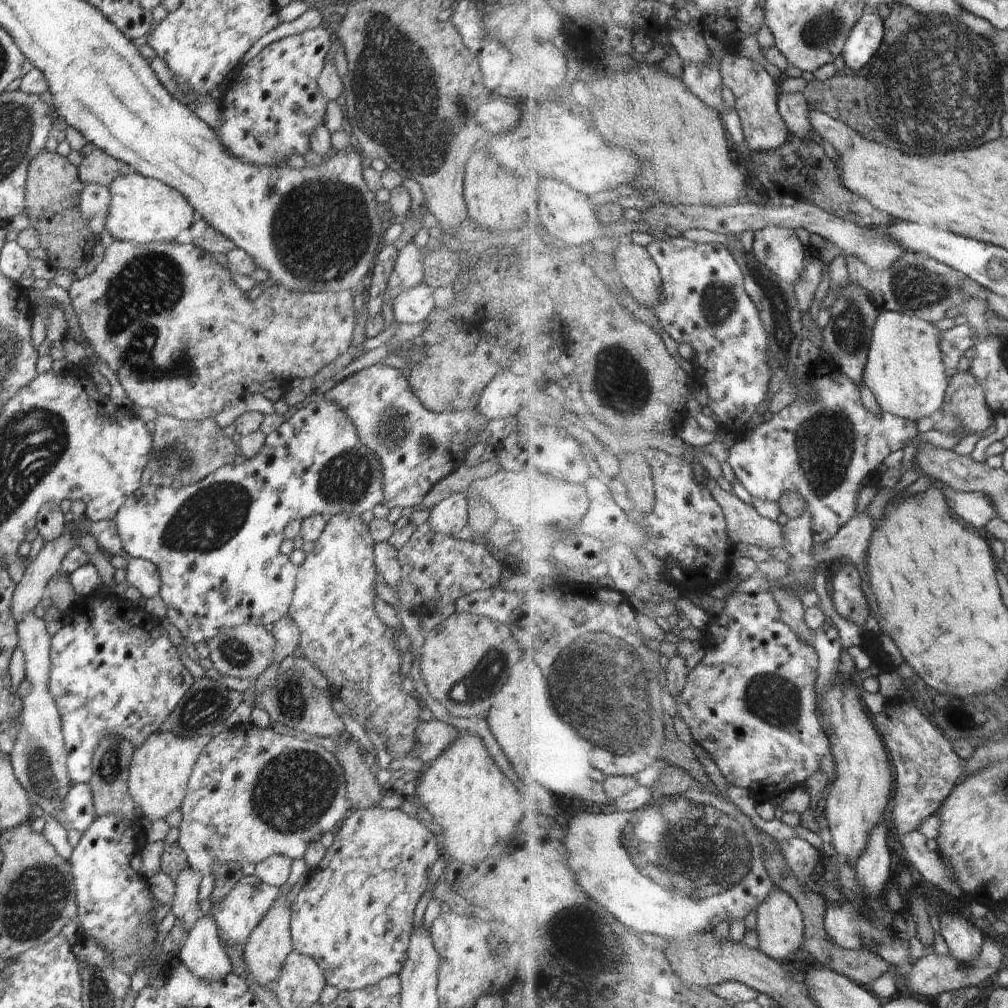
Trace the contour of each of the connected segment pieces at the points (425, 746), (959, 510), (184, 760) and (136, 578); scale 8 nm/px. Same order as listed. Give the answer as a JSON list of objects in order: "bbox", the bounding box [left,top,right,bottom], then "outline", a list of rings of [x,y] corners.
[{"bbox":[412,719,459,767],"outline":[[[435,719],[430,722],[420,722],[416,731],[417,744],[412,750],[412,755],[420,758],[426,767],[430,767],[432,762],[439,758],[459,736],[456,727]]]},{"bbox":[944,487,999,531],"outline":[[[949,487],[944,489],[944,494],[956,513],[978,530],[984,531],[990,520],[999,517],[991,497],[982,492],[960,492],[954,487]]]},{"bbox":[128,730,212,825],"outline":[[[159,730],[134,750],[129,769],[128,795],[132,798],[135,807],[140,810],[143,825],[149,825],[157,819],[166,819],[168,814],[182,807],[194,764],[198,761],[204,746],[212,740],[212,735],[181,738]]]},{"bbox":[127,557,161,600],"outline":[[[127,557],[127,584],[140,591],[147,600],[160,595],[161,577],[157,567],[149,561]]]}]

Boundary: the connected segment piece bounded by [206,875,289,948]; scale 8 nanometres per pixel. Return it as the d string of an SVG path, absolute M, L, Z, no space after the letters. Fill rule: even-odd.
M255 875L243 876L220 903L212 904L206 915L210 916L217 925L225 946L229 948L237 945L244 946L248 943L256 926L259 926L260 922L266 917L268 910L272 909L277 899L286 892L289 892L287 885L274 887L261 882Z

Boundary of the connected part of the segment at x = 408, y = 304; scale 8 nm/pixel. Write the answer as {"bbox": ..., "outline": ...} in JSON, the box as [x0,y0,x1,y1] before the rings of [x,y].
{"bbox":[394,284,435,324],"outline":[[[426,284],[401,293],[394,302],[394,318],[399,324],[416,324],[435,310],[433,289]]]}

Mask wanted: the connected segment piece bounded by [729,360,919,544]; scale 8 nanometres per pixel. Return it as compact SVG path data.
M822 360L812 365L814 394L794 401L790 406L774 414L773 419L759 424L749 438L745 438L730 449L733 471L754 498L780 500L788 492L800 492L806 498L810 512L814 514L816 543L824 544L834 538L858 512L858 500L862 484L868 476L878 472L882 462L897 450L904 450L916 436L918 426L914 420L896 416L882 410L880 414L870 412L862 402L860 386L842 372L834 360Z

